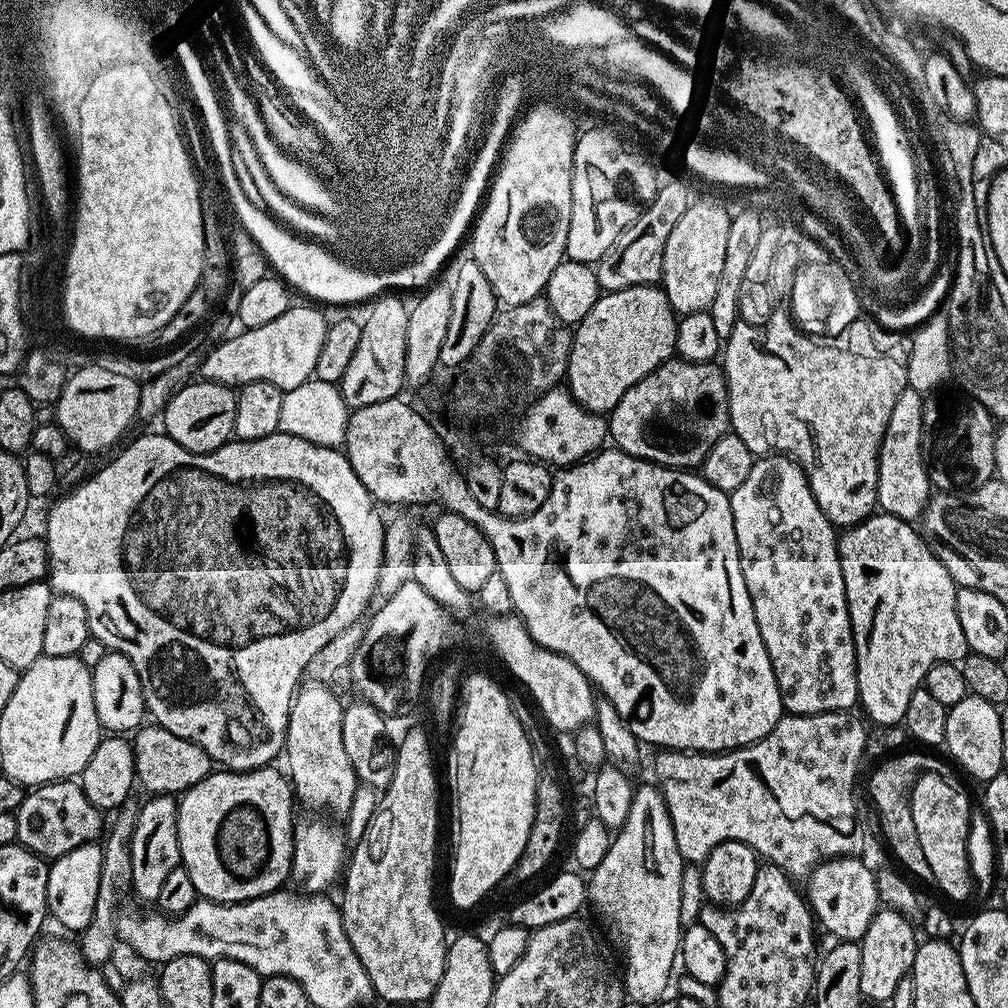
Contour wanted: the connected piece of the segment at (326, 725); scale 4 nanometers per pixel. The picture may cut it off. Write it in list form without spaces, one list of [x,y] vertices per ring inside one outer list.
[[[308,682],[297,691],[288,715],[288,737],[284,739],[288,756],[286,772],[299,803],[301,800],[308,808],[321,808],[324,814],[347,814],[354,802],[358,779],[342,744],[345,705],[340,704],[332,690],[331,687]]]

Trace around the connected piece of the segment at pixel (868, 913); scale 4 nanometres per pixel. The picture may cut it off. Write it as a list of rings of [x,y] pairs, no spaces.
[[[858,856],[831,857],[816,867],[807,884],[806,898],[819,925],[839,941],[858,942],[880,909],[875,871]]]

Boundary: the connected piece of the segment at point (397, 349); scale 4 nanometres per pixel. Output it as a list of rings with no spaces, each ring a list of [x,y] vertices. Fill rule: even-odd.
[[[384,294],[371,301],[372,309],[369,310],[368,317],[360,328],[354,358],[350,358],[350,366],[346,366],[346,374],[342,374],[338,385],[344,403],[349,409],[394,399],[401,395],[400,387],[405,387],[404,367],[409,305],[403,304],[396,296],[399,295]]]

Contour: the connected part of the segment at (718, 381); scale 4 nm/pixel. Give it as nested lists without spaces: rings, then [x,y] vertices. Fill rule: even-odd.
[[[673,358],[659,364],[653,372],[646,374],[646,378],[622,394],[618,406],[614,406],[610,414],[610,440],[615,447],[640,460],[663,464],[665,468],[692,470],[703,465],[708,451],[729,432],[728,387],[723,371],[715,363],[695,364]]]

